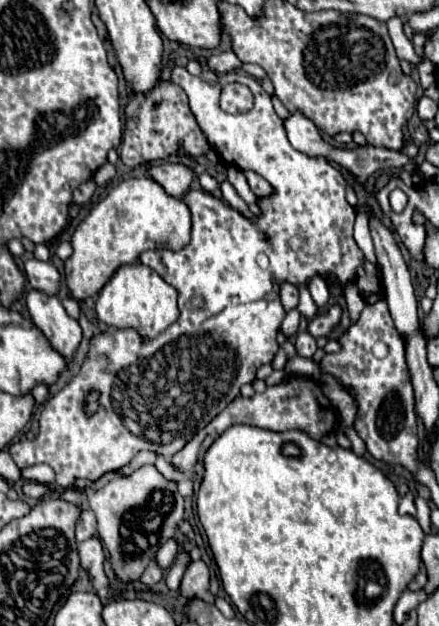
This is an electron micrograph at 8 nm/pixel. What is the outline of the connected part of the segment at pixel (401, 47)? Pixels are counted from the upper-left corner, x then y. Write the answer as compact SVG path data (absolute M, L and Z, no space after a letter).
M392 17L388 21L388 29L390 29L390 37L392 37L392 43L394 43L398 59L408 59L412 65L418 65L420 57L414 53L412 41L402 31L402 19L400 17Z

